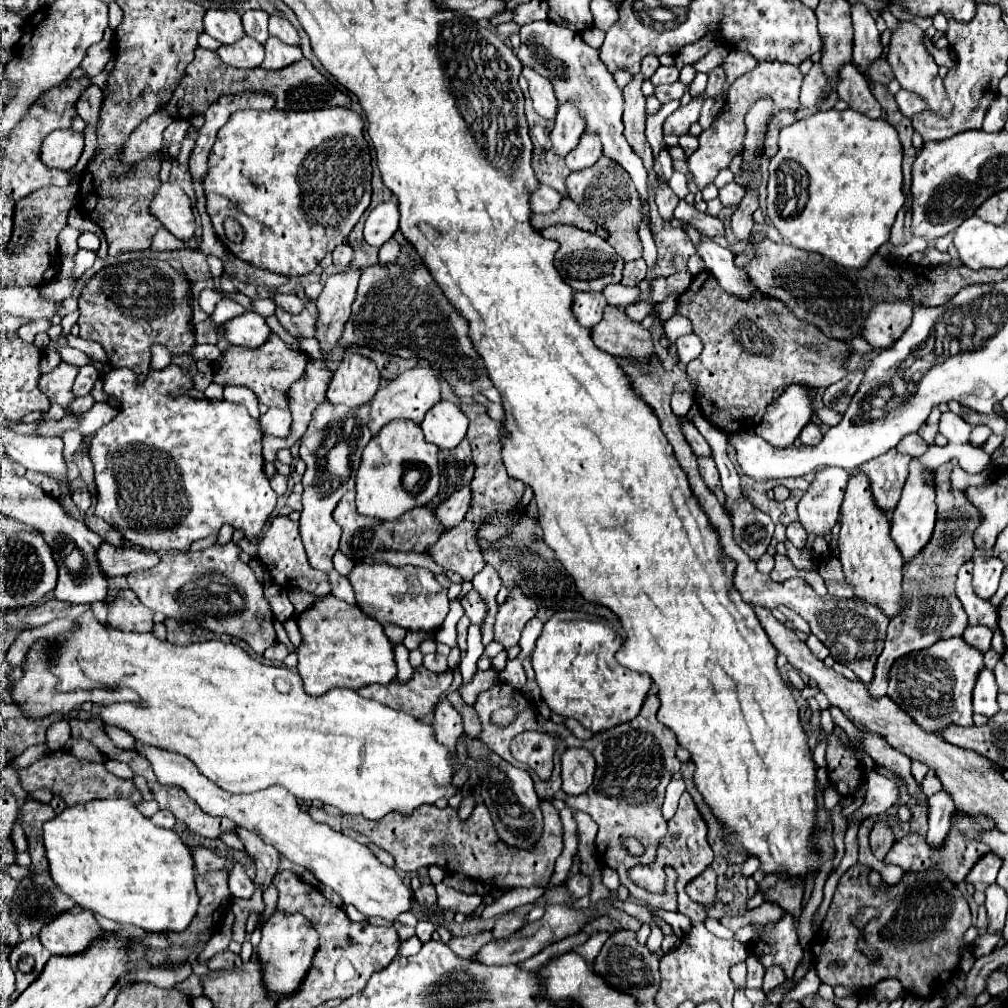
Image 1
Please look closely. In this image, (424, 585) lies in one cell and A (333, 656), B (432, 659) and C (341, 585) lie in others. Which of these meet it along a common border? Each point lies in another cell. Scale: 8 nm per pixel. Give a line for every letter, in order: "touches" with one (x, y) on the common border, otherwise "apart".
A: touches (369, 614)
B: apart
C: touches (352, 588)

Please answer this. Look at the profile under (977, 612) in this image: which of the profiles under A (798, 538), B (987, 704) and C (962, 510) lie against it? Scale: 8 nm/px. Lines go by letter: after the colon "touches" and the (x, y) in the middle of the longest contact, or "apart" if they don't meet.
A: apart
B: apart
C: touches (958, 597)

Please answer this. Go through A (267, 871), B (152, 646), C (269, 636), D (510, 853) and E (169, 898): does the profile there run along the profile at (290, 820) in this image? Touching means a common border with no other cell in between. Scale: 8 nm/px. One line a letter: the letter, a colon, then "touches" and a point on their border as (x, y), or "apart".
A: touches (260, 838)
B: touches (212, 780)
C: apart
D: touches (321, 822)
E: apart

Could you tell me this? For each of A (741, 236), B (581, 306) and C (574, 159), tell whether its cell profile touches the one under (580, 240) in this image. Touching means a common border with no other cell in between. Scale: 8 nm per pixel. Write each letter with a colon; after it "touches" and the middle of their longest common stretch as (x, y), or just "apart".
A: apart
B: touches (588, 291)
C: apart

